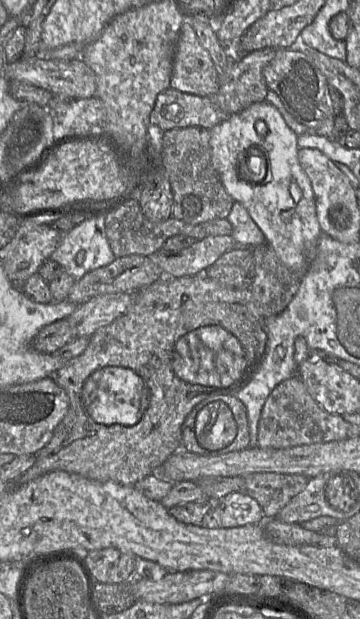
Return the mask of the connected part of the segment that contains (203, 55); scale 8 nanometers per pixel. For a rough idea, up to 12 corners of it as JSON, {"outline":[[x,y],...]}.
{"outline":[[187,19],[170,87],[215,95],[219,70]]}

